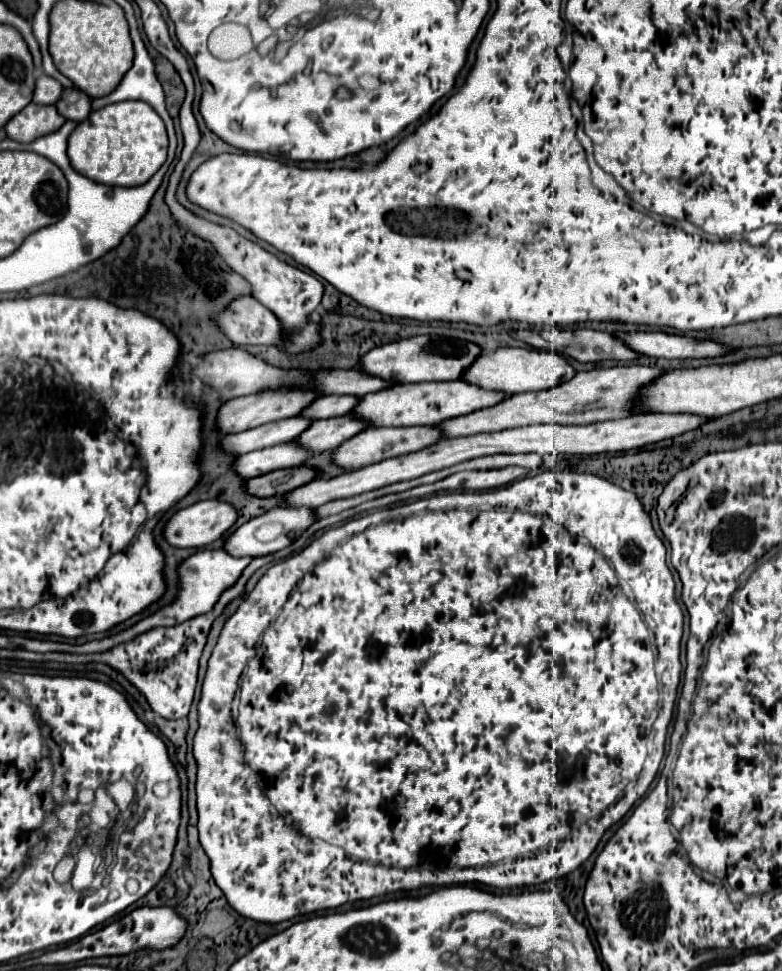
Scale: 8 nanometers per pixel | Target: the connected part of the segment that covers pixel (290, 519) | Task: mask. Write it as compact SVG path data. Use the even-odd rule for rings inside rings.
M275 507L247 523L243 523L237 531L233 531L225 543L223 549L231 557L263 557L275 551L281 551L283 547L291 545L311 523L315 521L313 509L293 509L293 507Z

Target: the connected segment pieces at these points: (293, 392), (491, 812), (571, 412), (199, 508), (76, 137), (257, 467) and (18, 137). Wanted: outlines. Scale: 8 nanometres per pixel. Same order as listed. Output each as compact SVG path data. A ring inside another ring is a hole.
M281 389L281 391L265 391L265 393L257 393L257 395L249 395L249 397L239 397L233 401L227 401L219 413L217 413L217 427L221 433L241 433L271 421L279 421L279 419L287 419L287 417L295 417L299 415L299 411L303 407L307 407L317 395L311 391L299 391L299 389Z
M545 471L535 477L525 477L513 481L507 487L495 491L483 492L445 492L431 495L417 501L404 504L403 507L381 509L367 515L354 518L335 529L325 531L303 551L289 555L281 563L267 569L259 579L255 589L239 605L239 609L225 621L213 655L209 659L209 669L203 681L201 701L199 701L199 729L195 733L195 759L199 765L196 781L196 807L199 811L199 841L211 861L211 873L215 883L225 893L229 905L243 917L261 923L281 923L299 915L309 915L323 909L337 909L347 903L361 899L373 899L397 891L417 891L423 887L447 887L463 883L481 883L491 889L511 891L517 887L533 887L543 881L553 881L565 877L579 869L591 853L597 849L605 831L621 821L629 809L639 801L647 785L653 783L665 756L665 743L669 723L674 717L675 699L681 681L681 637L683 637L683 609L675 597L675 579L667 567L667 547L657 537L651 517L645 511L641 499L621 489L619 485L597 477L593 473L577 471ZM231 709L239 709L237 727Z
M615 365L609 369L593 369L577 373L571 381L561 383L549 391L537 393L519 393L511 395L501 405L493 405L491 409L479 409L477 413L469 413L465 417L453 417L449 421L437 423L444 438L471 436L485 431L503 431L511 427L523 427L533 423L561 423L561 425L585 425L607 419L623 419L629 417L629 403L637 395L637 389L651 379L661 375L657 367L645 365Z
M197 501L171 515L163 537L173 547L205 547L219 539L237 519L237 511L221 501Z
M119 101L91 111L67 141L71 167L81 175L119 187L133 187L147 181L167 157L167 133L161 117L143 101Z
M281 443L281 445L275 445L275 447L251 451L251 453L245 453L243 457L237 457L237 461L233 463L233 471L241 479L251 479L251 477L275 471L275 469L299 467L309 457L311 457L311 453L303 451L299 445Z
M29 103L5 125L5 131L7 131L7 137L13 141L31 143L37 137L57 131L63 123L65 119L57 113L53 105Z

